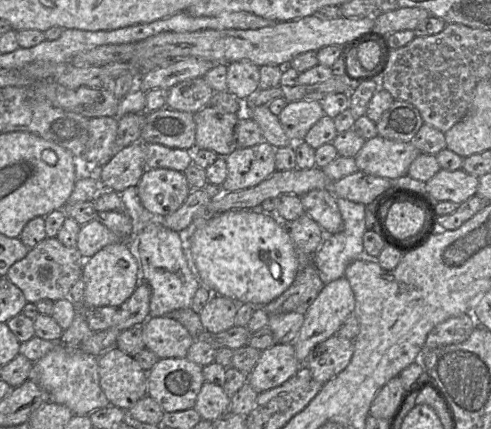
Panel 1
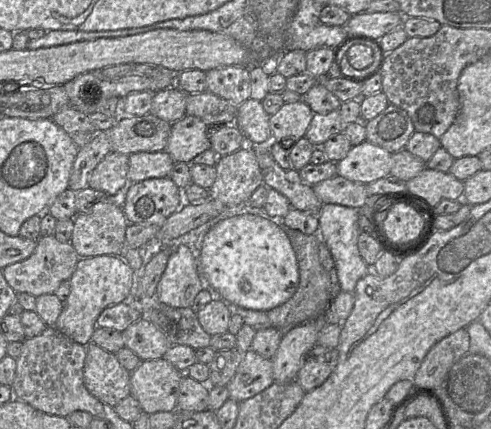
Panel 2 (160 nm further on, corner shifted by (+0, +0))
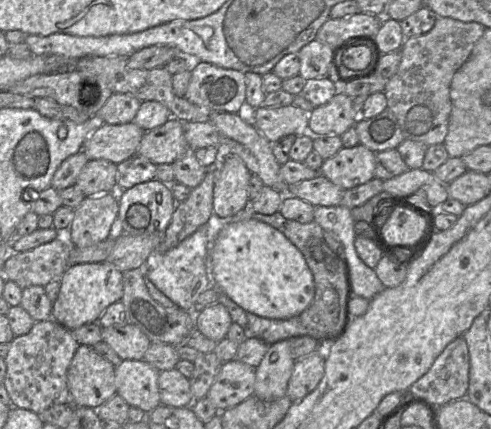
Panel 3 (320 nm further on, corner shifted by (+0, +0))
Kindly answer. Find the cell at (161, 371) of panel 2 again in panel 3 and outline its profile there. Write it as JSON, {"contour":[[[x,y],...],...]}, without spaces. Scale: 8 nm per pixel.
{"contour":[[[123,360],[115,367],[116,391],[130,406],[150,412],[161,404],[160,371],[144,360]]]}

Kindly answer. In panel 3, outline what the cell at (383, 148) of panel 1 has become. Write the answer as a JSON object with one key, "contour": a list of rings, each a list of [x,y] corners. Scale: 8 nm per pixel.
{"contour":[[[360,143],[352,148],[342,147],[334,156],[324,160],[319,173],[343,189],[352,189],[375,178],[375,155]]]}

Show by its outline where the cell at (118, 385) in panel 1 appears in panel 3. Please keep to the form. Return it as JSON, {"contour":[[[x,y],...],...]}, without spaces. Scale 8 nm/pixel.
{"contour":[[[79,345],[66,377],[74,406],[97,408],[117,393],[115,366],[87,345]]]}

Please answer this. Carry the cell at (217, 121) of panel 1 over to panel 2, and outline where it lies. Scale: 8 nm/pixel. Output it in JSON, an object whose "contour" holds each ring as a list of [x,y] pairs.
{"contour":[[[185,115],[172,123],[166,152],[175,162],[193,163],[198,154],[211,149],[208,128],[209,125],[200,118]]]}

